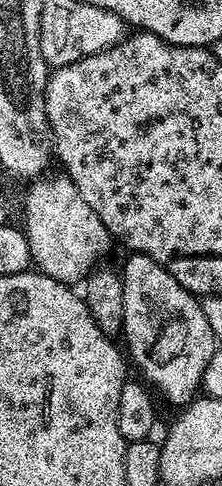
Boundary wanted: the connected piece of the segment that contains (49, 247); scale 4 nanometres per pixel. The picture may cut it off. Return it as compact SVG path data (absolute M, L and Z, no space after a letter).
M47 172L45 175L31 180L26 189L26 222L24 228L28 247L30 248L30 259L33 268L39 273L48 275L52 279L62 281L65 285L73 286L74 281L85 282L92 270L99 264L98 257L102 257L112 246L112 238L108 227L100 223L100 215L84 203L80 191L76 191L76 183L72 179L63 175L61 172Z

